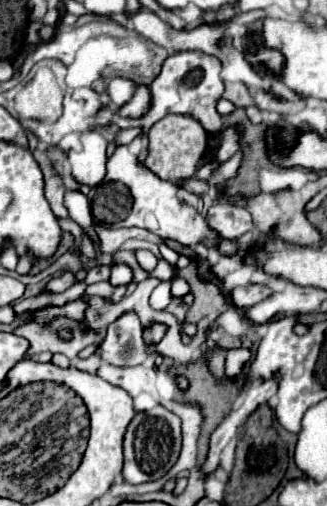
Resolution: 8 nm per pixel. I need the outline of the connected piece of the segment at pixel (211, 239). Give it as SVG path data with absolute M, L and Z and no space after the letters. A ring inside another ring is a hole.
M117 145L113 155L107 159L107 175L105 179L91 187L89 191L89 203L91 203L91 215L95 223L107 227L143 227L161 239L173 239L181 245L193 247L199 243L217 247L221 255L237 255L239 245L231 239L221 239L217 231L209 229L205 213L199 213L195 207L187 205L177 197L177 189L171 181L159 179L151 169L139 163L137 155L129 153L125 145ZM129 195L131 195L131 211L129 211Z

